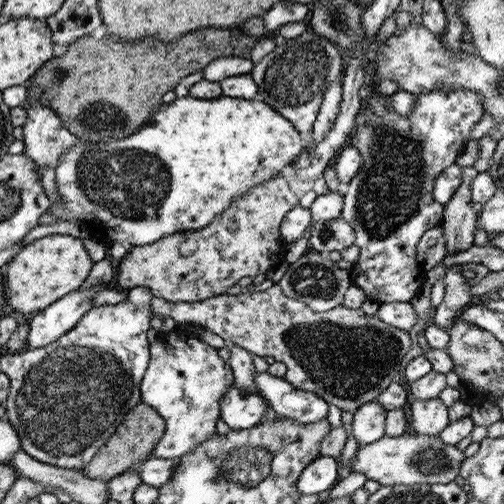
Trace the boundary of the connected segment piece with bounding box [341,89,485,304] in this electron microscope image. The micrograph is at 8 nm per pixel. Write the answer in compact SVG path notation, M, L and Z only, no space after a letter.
M434 89L429 93L415 94L415 100L413 111L410 114L398 114L398 113L386 113L384 117L378 115L362 116L363 119L357 122L358 126L354 130L354 134L350 136L350 146L358 149L360 157L362 158L362 168L360 172L352 178L351 182L348 183L342 193L343 196L343 210L341 218L344 219L352 228L355 230L355 245L360 249L358 261L353 266L353 283L367 295L367 300L373 300L374 302L387 303L387 302L411 302L412 298L418 294L420 288L425 284L424 270L417 262L416 258L416 247L422 235L428 232L431 228L438 227L442 223L444 216L444 205L434 201L432 196L432 189L434 189L434 181L442 174L442 172L455 164L456 156L460 154L461 150L465 148L469 142L472 129L478 124L480 118L482 118L483 111L483 98L472 91L465 91L460 89L459 91L449 91L448 89Z

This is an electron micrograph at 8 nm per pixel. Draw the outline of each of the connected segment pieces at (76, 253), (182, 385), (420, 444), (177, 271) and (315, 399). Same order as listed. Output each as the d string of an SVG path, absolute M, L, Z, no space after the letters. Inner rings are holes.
M47 235L27 244L8 264L5 274L7 304L16 312L39 312L65 297L89 276L94 262L82 239L71 235Z
M179 327L161 332L151 344L150 362L141 380L141 401L164 419L165 431L151 450L156 458L174 459L192 452L216 435L220 401L233 385L231 366L218 355L218 349L206 344L188 329Z
M408 431L395 437L385 434L373 443L359 444L349 469L352 473L363 472L367 480L376 480L381 487L394 484L446 484L458 476L464 458L456 445L442 442L439 435L416 435Z
M276 175L276 177L270 179L268 183L262 183L262 185L252 186L252 189L248 191L248 193L242 195L242 197L238 197L238 199L234 199L232 205L226 209L226 211L222 212L222 215L218 215L218 217L214 217L213 221L206 226L203 226L198 230L179 230L174 234L170 234L170 236L166 236L153 242L149 245L144 246L133 246L130 247L128 253L124 256L124 258L117 260L115 263L115 277L111 282L111 287L117 288L119 290L127 290L133 289L137 286L145 286L152 291L153 296L157 296L158 298L163 298L168 302L200 302L214 296L218 296L224 294L226 290L232 288L232 286L236 286L236 283L246 277L256 277L260 274L266 274L268 271L273 269L276 265L281 264L285 259L286 252L286 242L280 238L279 226L281 225L282 219L286 217L286 214L293 210L296 206L299 206L299 199L293 194L288 186L287 181L284 177L280 175Z
M266 371L257 372L255 383L281 418L312 423L328 417L329 404L323 398L312 392L295 389L286 378L274 377Z

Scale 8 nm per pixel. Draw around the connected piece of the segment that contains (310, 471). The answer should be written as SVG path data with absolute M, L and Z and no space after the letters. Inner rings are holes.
M333 456L316 457L302 472L295 487L300 494L324 495L342 478L341 460Z

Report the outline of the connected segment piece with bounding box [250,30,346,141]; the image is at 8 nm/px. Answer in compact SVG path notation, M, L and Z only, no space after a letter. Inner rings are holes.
M311 30L296 38L285 39L284 44L276 45L250 72L258 87L256 99L277 110L292 123L304 141L308 140L312 136L323 96L343 74L345 59L335 43Z

